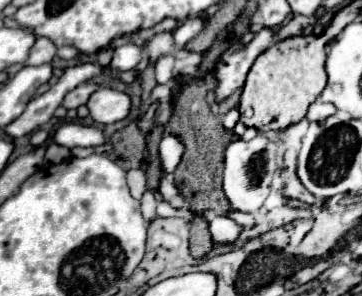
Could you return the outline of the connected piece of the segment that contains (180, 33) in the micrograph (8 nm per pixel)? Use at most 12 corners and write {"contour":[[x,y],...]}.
{"contour":[[195,16],[173,30],[175,44],[185,46],[205,26],[207,18]]}

